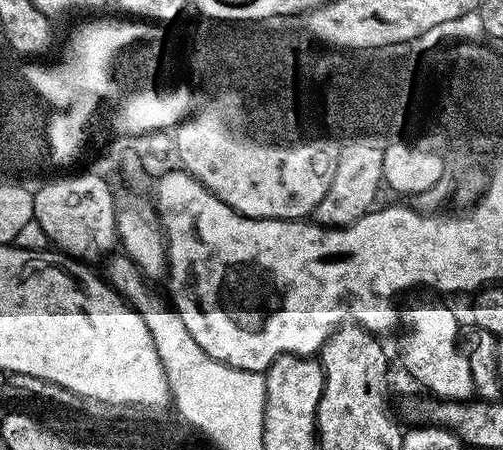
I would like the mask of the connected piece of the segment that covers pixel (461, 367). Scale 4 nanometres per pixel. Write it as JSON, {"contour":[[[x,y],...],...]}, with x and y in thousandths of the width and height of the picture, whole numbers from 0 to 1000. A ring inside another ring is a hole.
{"contour":[[[825,673],[819,682],[803,680],[797,691],[797,718],[809,738],[793,762],[793,780],[801,787],[801,816],[841,860],[851,860],[855,876],[875,891],[928,891],[944,878],[940,829],[932,820],[930,782],[905,771],[913,753],[913,709],[897,682],[881,673]]]}

